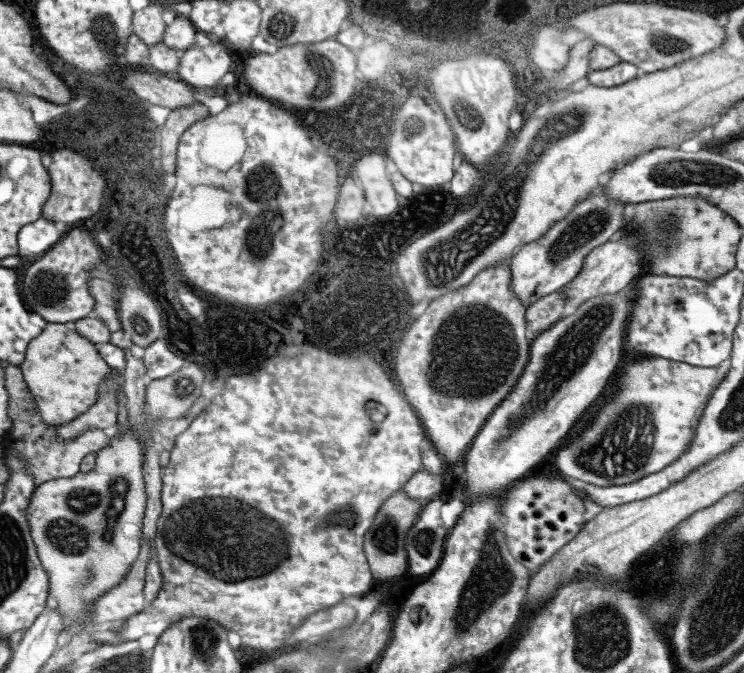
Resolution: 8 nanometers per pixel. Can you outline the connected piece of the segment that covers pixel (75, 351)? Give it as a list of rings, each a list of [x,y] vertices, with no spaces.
[[[47,322],[41,334],[29,342],[18,368],[43,422],[65,424],[95,405],[100,382],[112,370],[97,353],[94,345],[67,323]]]

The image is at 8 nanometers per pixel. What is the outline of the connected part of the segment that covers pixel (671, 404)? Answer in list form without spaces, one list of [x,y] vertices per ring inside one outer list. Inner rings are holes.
[[[647,357],[647,360],[643,360],[643,362],[633,362],[633,364],[629,364],[629,366],[625,366],[621,372],[619,372],[619,378],[615,380],[615,394],[595,412],[595,416],[591,418],[591,422],[575,436],[575,438],[571,438],[565,446],[561,445],[559,449],[557,449],[557,454],[555,454],[555,467],[557,467],[557,471],[560,472],[563,476],[570,476],[571,478],[577,478],[577,480],[582,480],[586,482],[586,484],[595,484],[595,486],[619,486],[622,484],[629,484],[630,482],[637,481],[643,476],[647,476],[648,474],[653,474],[659,472],[661,469],[665,469],[665,466],[671,464],[671,462],[677,460],[678,457],[681,457],[681,454],[688,449],[692,438],[694,437],[693,428],[693,420],[699,420],[697,418],[697,414],[701,412],[701,408],[706,405],[706,402],[709,401],[711,394],[717,387],[719,387],[719,376],[717,376],[716,367],[698,367],[684,364],[683,362],[674,362],[666,360],[665,358],[660,357]]]

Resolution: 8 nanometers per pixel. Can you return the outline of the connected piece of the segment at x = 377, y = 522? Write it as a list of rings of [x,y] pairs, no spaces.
[[[402,489],[393,493],[389,500],[385,500],[385,506],[379,508],[373,517],[371,526],[364,534],[365,558],[370,568],[370,575],[374,581],[385,580],[390,576],[407,572],[408,564],[404,547],[407,529],[415,522],[421,507],[427,504],[429,499],[411,500],[406,497]]]

